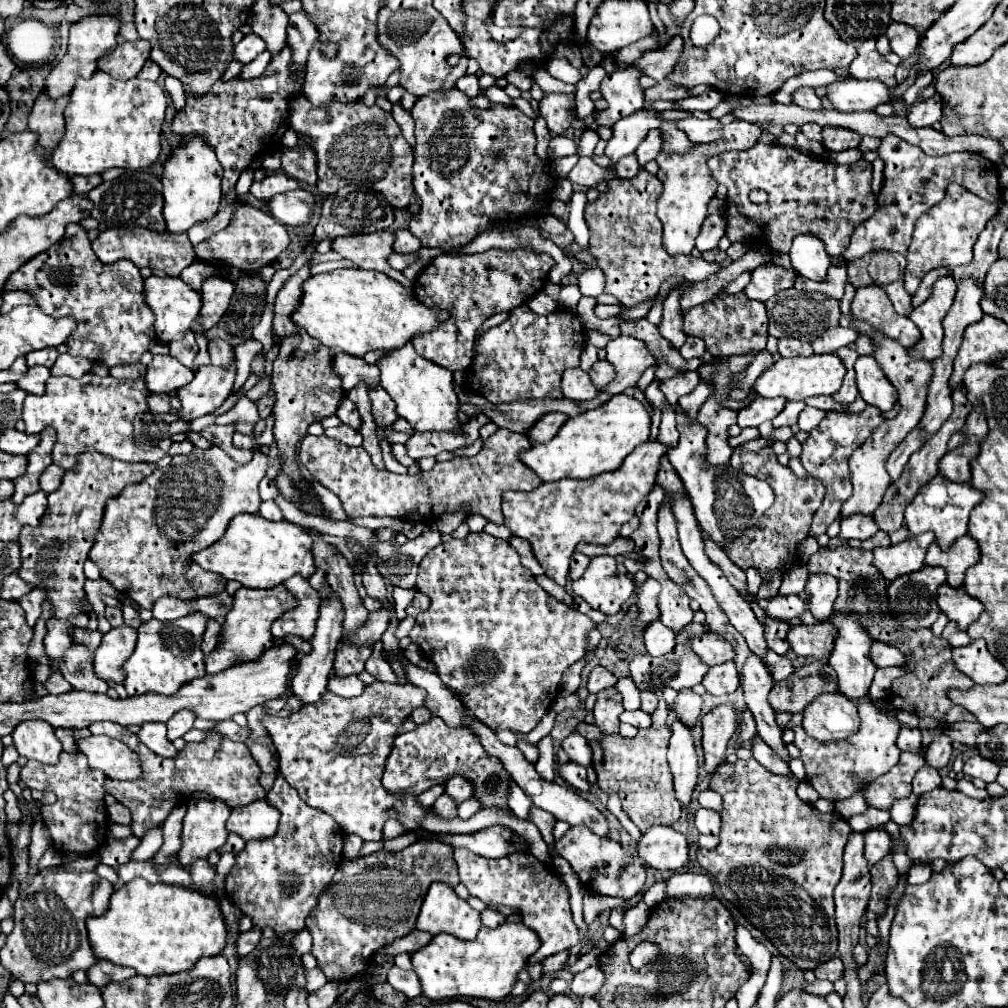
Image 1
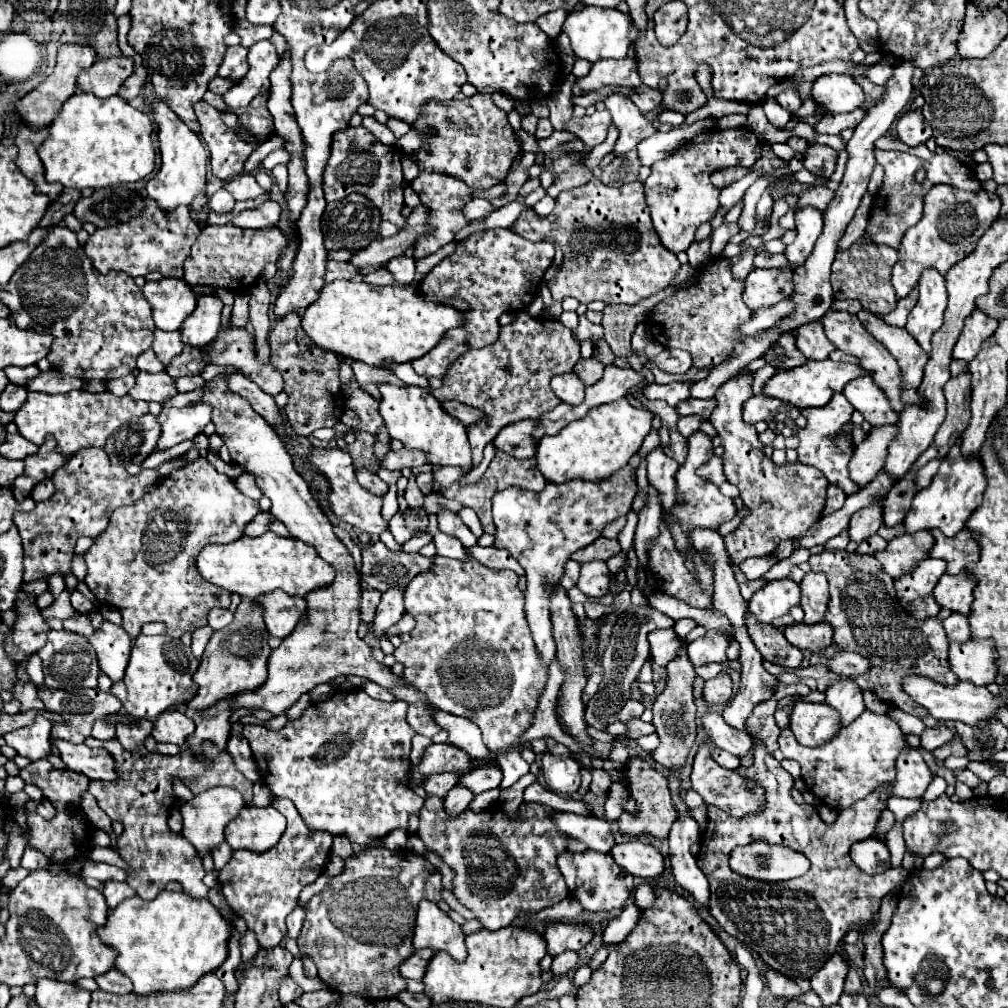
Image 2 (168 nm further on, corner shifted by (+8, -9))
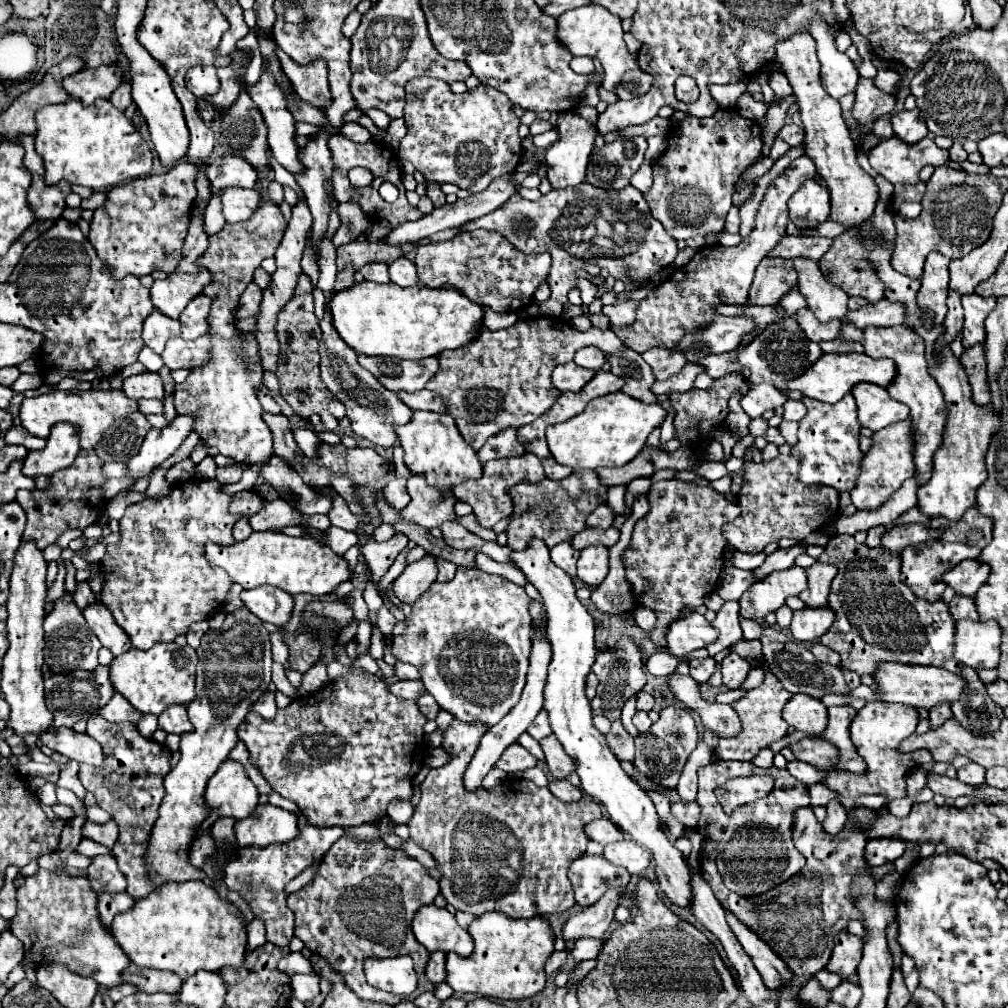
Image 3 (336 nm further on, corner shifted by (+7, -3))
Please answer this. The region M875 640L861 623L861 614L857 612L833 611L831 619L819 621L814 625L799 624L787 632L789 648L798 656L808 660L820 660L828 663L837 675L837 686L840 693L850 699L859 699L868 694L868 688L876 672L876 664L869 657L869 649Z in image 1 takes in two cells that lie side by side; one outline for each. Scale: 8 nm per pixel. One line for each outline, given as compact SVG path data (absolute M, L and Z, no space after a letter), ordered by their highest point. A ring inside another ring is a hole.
M833 611L831 621L837 633L834 639L832 655L830 655L827 663L836 672L837 686L840 693L853 700L859 699L868 694L868 688L871 686L872 678L875 675L874 672L877 669L876 664L869 657L869 649L872 648L875 640L872 639L868 630L865 630L863 623L861 623L861 614L857 614L857 612Z
M831 619L809 626L801 623L788 629L787 642L789 648L798 656L827 663L832 655L836 633Z

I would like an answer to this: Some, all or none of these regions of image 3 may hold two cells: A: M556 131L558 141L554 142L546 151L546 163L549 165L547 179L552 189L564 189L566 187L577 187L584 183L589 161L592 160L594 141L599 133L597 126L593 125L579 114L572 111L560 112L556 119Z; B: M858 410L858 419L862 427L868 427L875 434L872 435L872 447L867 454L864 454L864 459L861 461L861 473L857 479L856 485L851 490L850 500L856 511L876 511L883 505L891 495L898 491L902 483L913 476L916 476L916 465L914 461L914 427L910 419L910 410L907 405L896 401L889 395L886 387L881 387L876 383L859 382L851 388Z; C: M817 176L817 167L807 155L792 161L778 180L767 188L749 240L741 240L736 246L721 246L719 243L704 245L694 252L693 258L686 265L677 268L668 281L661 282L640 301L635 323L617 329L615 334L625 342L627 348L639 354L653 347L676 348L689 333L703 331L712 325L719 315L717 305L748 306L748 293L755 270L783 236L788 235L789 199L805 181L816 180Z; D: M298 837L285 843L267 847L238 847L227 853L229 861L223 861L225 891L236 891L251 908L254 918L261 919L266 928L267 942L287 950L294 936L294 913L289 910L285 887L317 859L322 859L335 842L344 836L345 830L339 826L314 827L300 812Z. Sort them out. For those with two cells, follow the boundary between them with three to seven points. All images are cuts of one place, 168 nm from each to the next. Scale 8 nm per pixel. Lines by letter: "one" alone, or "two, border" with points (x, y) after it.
A: one
B: two, border (909, 418), (898, 420), (874, 432)
C: one
D: one

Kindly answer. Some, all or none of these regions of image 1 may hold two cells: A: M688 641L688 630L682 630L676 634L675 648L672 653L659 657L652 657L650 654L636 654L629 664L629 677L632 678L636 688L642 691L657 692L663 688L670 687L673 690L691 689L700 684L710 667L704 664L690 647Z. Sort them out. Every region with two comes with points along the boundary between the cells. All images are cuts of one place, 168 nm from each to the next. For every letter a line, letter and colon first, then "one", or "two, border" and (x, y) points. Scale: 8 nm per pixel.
A: one

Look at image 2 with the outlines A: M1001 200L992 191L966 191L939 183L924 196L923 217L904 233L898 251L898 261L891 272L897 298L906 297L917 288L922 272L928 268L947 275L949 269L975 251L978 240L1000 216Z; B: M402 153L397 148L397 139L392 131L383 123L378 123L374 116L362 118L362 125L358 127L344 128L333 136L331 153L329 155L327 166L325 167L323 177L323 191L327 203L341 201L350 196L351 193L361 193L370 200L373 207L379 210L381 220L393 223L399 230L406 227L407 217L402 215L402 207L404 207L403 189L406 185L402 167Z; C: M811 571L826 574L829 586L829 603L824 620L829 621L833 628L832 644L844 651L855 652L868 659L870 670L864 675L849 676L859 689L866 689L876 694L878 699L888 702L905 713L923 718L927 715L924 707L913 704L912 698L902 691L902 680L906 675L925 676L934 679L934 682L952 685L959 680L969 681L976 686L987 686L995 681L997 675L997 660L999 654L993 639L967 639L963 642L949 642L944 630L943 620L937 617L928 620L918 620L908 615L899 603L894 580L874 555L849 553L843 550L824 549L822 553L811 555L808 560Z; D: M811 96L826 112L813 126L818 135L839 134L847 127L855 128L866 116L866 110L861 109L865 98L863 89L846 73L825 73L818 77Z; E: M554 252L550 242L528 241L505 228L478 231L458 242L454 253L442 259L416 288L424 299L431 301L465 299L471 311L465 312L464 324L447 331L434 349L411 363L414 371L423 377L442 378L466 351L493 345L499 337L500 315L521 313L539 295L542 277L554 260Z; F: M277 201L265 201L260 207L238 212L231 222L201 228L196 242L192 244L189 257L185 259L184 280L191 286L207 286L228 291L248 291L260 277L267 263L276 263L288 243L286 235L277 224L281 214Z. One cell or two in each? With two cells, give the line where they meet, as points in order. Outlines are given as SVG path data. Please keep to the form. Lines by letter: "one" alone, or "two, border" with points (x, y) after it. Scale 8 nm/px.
A: one
B: two, border (361, 125), (367, 128), (384, 144), (396, 146)
C: two, border (949, 642), (949, 666), (959, 679)
D: two, border (860, 108), (846, 112), (826, 113)
E: one
F: two, border (230, 222), (241, 228), (276, 226)

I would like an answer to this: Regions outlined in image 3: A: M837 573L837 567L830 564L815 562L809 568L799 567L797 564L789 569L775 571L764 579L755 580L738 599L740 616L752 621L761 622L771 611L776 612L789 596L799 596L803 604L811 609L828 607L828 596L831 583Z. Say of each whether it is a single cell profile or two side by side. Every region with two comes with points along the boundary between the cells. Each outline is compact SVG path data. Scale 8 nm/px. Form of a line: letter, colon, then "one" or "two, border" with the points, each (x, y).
A: two, border (805, 568), (807, 584), (797, 595)

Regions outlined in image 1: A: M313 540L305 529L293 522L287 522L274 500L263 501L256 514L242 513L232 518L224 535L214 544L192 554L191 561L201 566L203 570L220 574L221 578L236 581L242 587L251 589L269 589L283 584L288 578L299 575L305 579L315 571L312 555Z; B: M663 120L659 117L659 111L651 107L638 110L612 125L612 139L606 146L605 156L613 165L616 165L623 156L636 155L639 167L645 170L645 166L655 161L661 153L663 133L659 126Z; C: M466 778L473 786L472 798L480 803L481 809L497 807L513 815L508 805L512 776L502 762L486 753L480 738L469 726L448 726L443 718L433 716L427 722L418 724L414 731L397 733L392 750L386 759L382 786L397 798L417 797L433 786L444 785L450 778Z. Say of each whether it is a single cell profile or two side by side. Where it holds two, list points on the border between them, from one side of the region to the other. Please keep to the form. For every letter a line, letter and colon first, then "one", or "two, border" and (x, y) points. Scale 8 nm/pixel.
A: two, border (256, 513), (270, 520), (285, 519)
B: two, border (658, 128), (653, 128), (641, 140), (634, 150), (635, 153)
C: one

